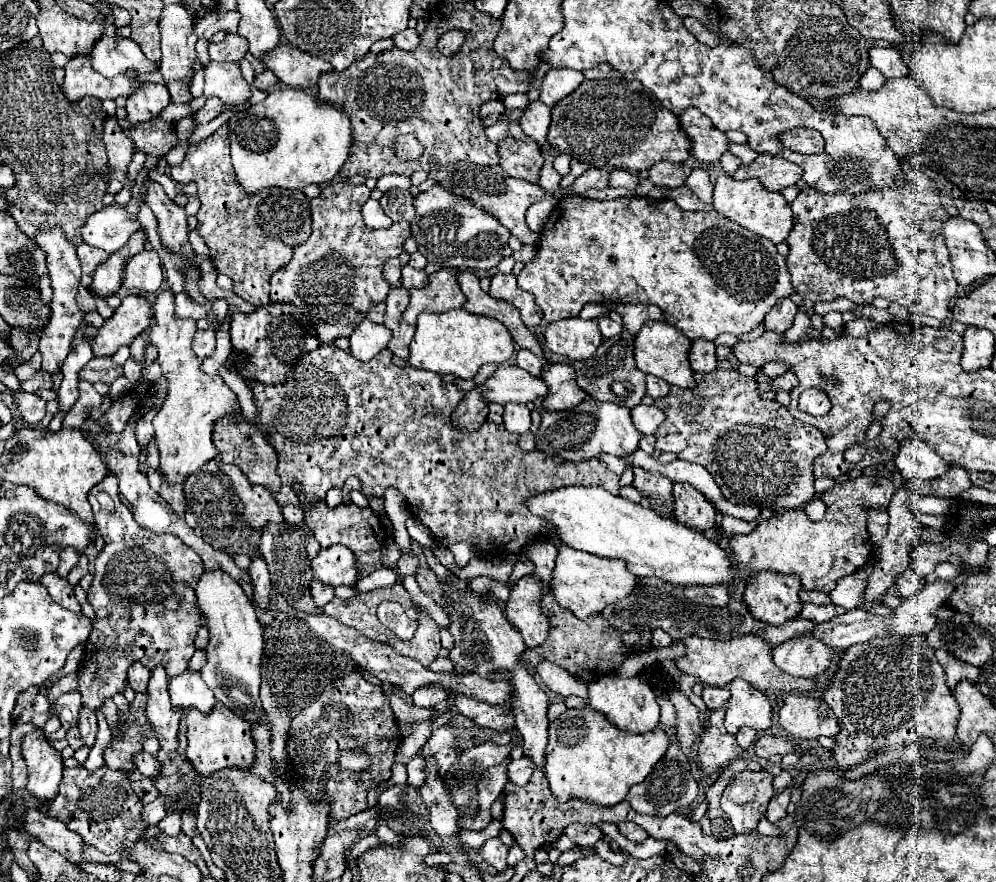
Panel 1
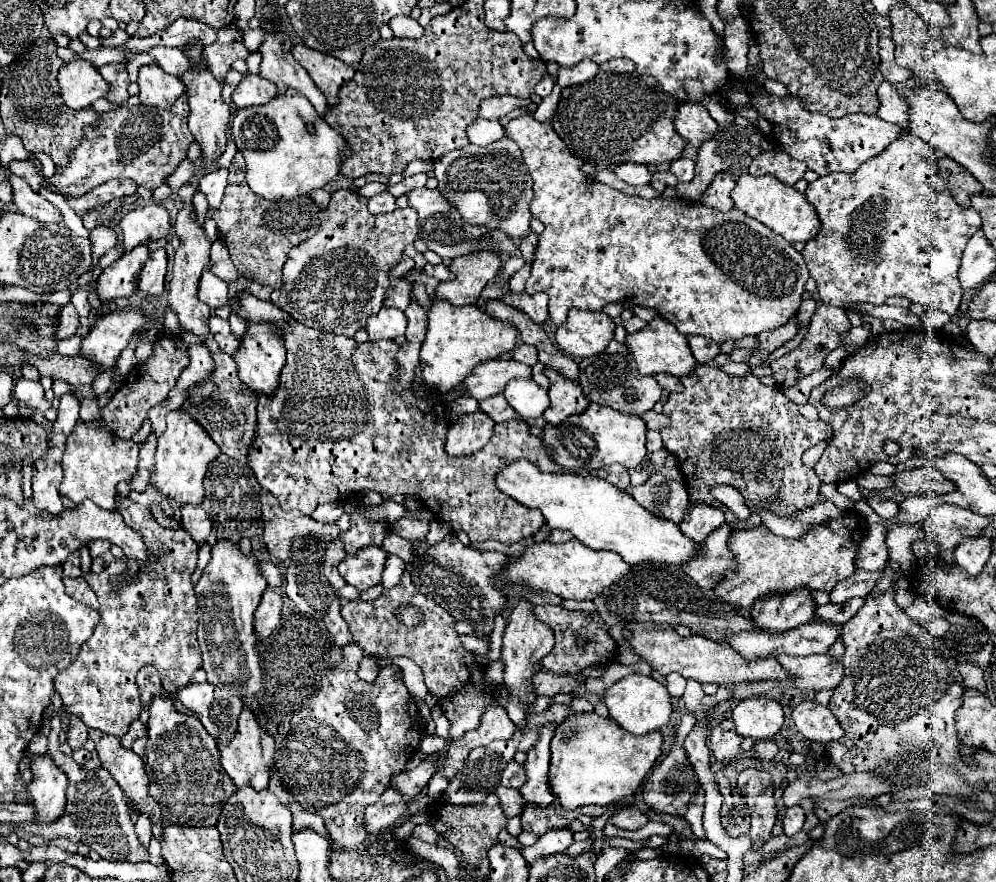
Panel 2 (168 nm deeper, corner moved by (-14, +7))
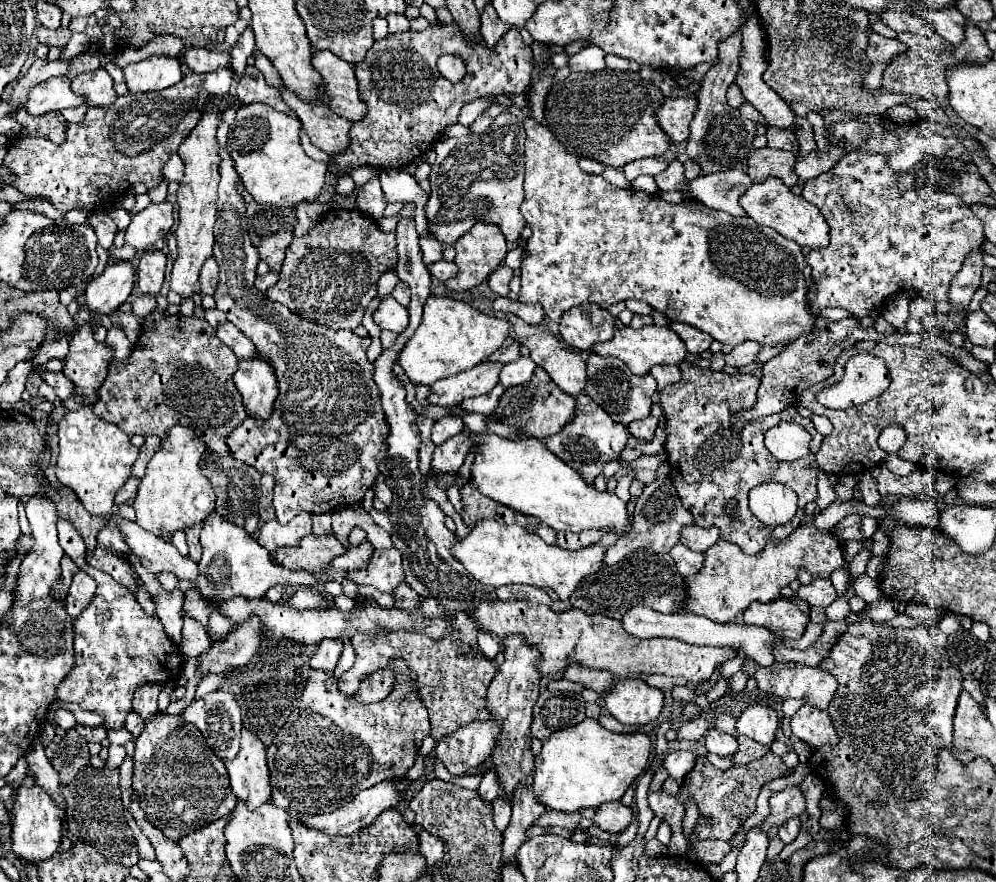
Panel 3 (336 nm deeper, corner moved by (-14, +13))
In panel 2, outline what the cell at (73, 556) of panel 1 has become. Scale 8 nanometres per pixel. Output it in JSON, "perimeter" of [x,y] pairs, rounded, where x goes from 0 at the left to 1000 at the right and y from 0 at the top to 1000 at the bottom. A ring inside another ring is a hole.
{"perimeter":[[[78,625],[70,627],[70,632],[66,634],[66,638],[62,641],[62,647],[64,647],[64,654],[80,654],[82,647],[80,647],[80,632],[78,632]]]}

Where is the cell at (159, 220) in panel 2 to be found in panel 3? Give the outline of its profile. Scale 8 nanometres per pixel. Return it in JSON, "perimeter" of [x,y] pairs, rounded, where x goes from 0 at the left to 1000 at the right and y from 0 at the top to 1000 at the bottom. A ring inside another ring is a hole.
{"perimeter":[[[169,228],[151,230],[147,237],[133,244],[131,255],[127,257],[127,278],[145,285],[149,278],[165,271],[173,255],[173,232]]]}

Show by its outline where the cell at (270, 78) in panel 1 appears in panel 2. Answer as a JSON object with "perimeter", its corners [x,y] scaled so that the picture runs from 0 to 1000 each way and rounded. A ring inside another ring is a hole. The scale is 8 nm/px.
{"perimeter":[[[267,35],[267,44],[261,51],[263,74],[261,85],[265,90],[271,90],[277,94],[281,105],[287,105],[287,101],[295,101],[301,108],[305,108],[317,124],[321,133],[327,130],[329,117],[327,110],[321,105],[321,101],[315,96],[307,78],[291,65],[291,42],[283,35]]]}

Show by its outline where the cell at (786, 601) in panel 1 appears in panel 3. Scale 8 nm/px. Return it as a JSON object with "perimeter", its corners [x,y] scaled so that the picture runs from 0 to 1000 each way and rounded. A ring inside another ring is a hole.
{"perimeter":[[[779,679],[773,684],[757,681],[747,693],[749,709],[769,711],[781,722],[787,724],[801,724],[809,709],[813,706],[813,688],[805,684],[805,679]]]}

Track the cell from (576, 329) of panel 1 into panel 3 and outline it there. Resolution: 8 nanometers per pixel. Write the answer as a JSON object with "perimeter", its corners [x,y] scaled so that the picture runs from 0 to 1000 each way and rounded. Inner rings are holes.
{"perimeter":[[[580,346],[562,359],[564,384],[582,398],[590,398],[594,389],[610,387],[616,380],[616,359],[600,346]]]}

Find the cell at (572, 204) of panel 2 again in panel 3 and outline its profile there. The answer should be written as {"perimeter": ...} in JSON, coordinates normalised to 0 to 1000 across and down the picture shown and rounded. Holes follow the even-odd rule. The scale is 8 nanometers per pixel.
{"perimeter":[[[528,133],[526,135],[526,146],[528,146],[528,205],[526,205],[528,226],[522,235],[522,239],[528,246],[528,251],[534,255],[534,269],[528,276],[526,291],[524,291],[524,303],[522,303],[522,314],[524,314],[524,328],[522,328],[522,334],[520,334],[522,341],[544,344],[552,364],[560,364],[562,357],[576,346],[598,344],[600,348],[610,350],[612,346],[629,341],[629,339],[643,339],[643,341],[649,341],[651,346],[655,346],[659,353],[667,355],[673,364],[691,366],[691,368],[715,380],[719,387],[731,389],[731,391],[743,391],[751,384],[757,384],[765,391],[781,391],[783,387],[791,389],[791,387],[797,387],[803,380],[815,375],[817,357],[813,357],[811,344],[807,341],[809,323],[807,323],[805,307],[809,303],[809,296],[807,296],[807,289],[805,289],[801,276],[797,276],[793,271],[787,271],[775,257],[761,255],[753,246],[729,244],[725,239],[711,237],[707,230],[701,230],[699,226],[687,226],[683,230],[669,230],[665,223],[653,221],[653,219],[647,219],[647,217],[614,214],[614,210],[604,198],[586,196],[580,187],[580,178],[572,176],[568,171],[568,167],[564,167],[560,162],[560,158],[556,158],[556,151],[548,142],[542,142],[542,139],[538,139],[538,135]]]}

